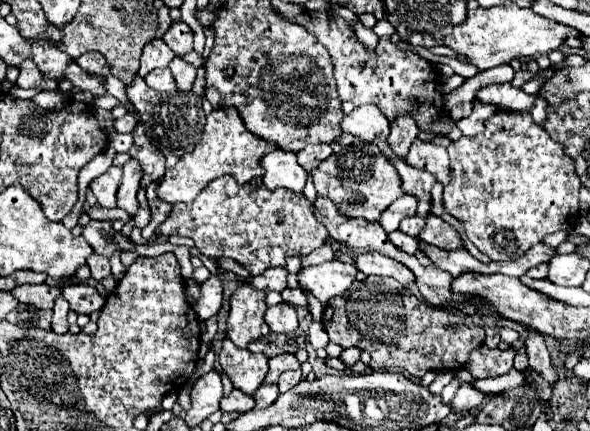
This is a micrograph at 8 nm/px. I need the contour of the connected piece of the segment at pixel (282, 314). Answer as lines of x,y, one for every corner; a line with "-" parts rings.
280,302
276,306
270,306
266,310
266,324
270,326
272,332
294,332
298,328
298,314
296,308

